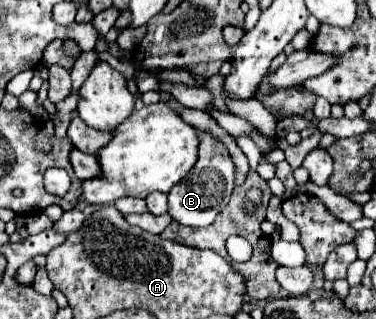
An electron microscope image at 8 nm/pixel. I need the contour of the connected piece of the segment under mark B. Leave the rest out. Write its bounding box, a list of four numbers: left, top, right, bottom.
[169,130,235,226]

